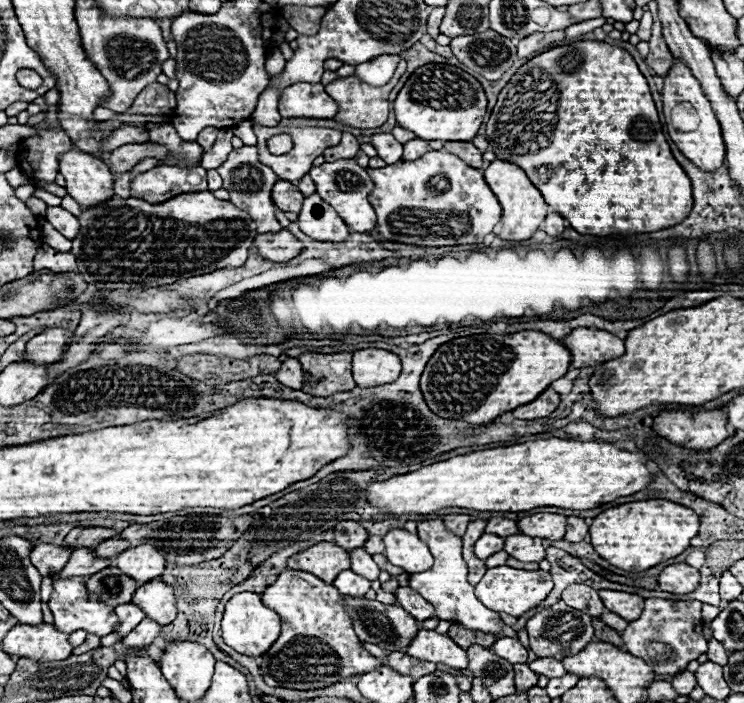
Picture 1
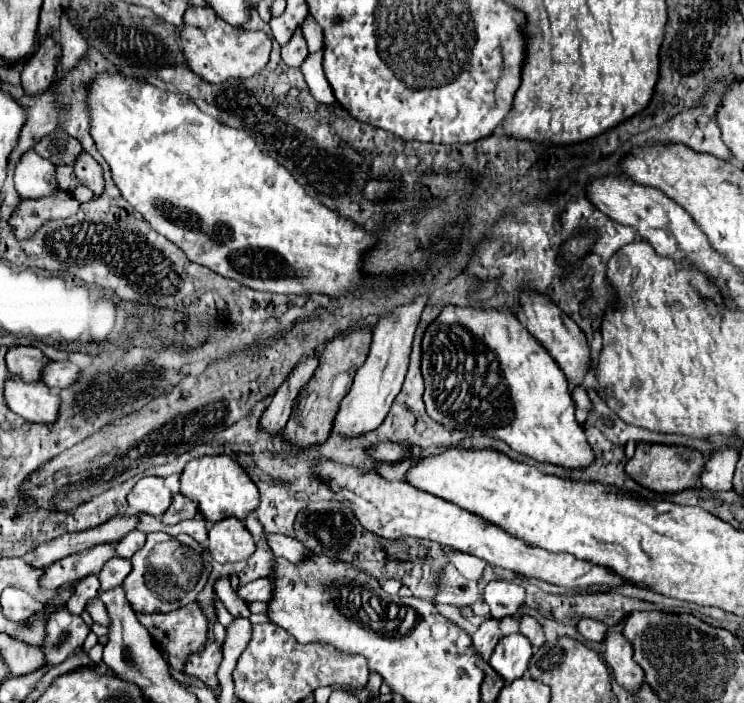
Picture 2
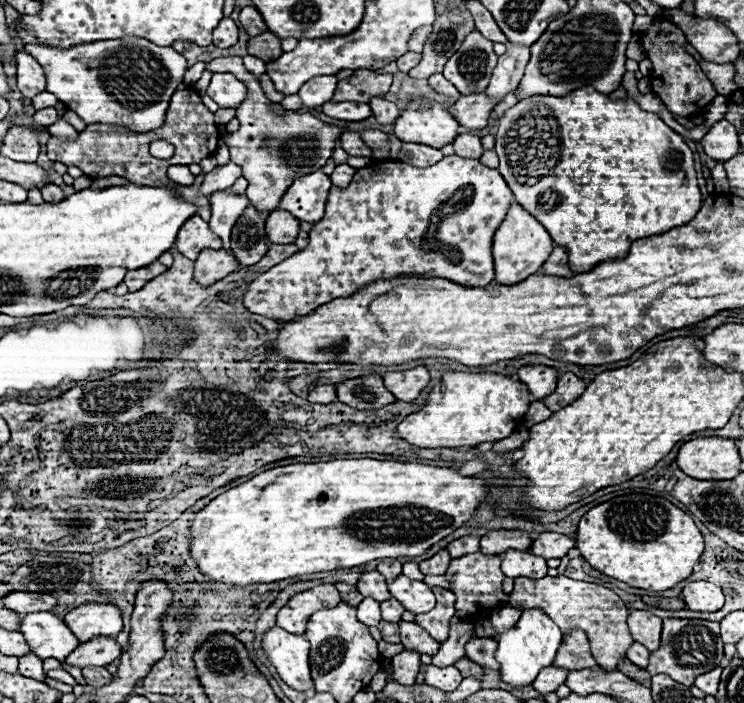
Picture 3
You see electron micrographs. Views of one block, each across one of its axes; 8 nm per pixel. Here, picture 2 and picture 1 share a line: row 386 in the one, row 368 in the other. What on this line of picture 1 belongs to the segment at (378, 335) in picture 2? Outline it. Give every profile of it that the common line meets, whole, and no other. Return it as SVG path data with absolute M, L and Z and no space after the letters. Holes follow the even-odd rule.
M366 348L352 352L352 372L358 386L372 388L394 382L400 376L400 358L388 350Z

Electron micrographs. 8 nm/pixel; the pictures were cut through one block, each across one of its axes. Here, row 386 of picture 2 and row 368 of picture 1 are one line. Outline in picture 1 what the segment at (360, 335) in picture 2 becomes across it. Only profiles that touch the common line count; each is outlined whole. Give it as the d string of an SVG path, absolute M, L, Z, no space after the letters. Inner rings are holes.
M304 352L296 356L304 368L304 386L302 390L316 396L328 396L344 390L352 390L356 386L352 378L352 354L316 354Z

